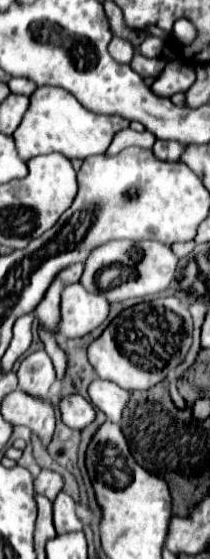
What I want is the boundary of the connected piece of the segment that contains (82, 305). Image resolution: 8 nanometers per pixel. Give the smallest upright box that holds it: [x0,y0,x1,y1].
[57,282,109,338]

